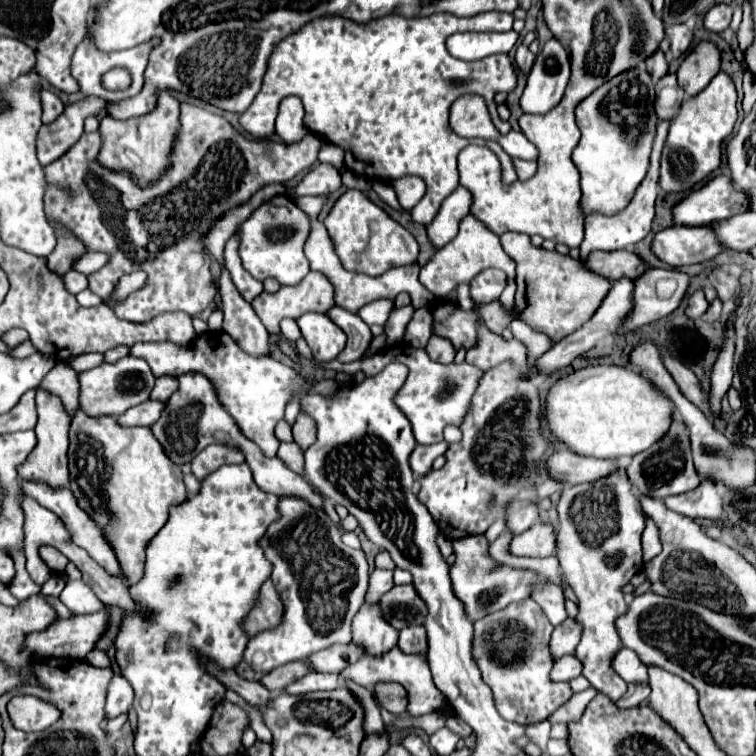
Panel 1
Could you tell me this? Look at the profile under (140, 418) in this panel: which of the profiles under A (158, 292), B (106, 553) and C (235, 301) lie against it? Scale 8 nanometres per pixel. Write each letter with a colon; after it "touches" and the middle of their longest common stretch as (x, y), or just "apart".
A: apart
B: apart
C: apart

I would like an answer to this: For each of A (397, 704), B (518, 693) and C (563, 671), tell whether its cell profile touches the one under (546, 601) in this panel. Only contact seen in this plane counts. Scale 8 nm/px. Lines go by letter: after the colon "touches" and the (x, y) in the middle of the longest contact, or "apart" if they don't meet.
A: apart
B: touches (542, 610)
C: apart

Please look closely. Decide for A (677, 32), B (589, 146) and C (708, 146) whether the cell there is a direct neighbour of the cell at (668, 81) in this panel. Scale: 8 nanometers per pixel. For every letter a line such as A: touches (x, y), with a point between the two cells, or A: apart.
A: apart
B: touches (654, 100)
C: touches (678, 109)

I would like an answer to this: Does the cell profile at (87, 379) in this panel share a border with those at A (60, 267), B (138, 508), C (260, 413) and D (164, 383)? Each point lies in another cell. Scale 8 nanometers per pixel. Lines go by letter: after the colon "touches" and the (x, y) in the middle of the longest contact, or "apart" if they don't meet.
A: apart
B: touches (94, 417)
C: touches (146, 362)
D: touches (151, 388)

